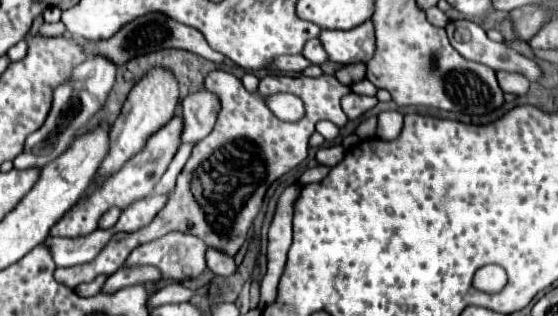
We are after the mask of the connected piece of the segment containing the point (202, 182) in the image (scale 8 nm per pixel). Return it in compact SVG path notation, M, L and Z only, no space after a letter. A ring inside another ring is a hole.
M215 70L205 78L205 90L213 92L219 102L221 110L217 116L217 124L213 132L195 144L185 168L177 178L177 186L169 196L167 204L159 214L153 218L151 224L123 234L117 232L109 244L101 250L101 254L81 266L73 268L57 268L55 278L63 284L75 288L81 282L93 282L101 274L109 274L121 268L123 260L135 250L137 246L157 240L169 232L187 232L201 238L209 248L221 250L229 256L235 256L237 250L243 246L247 232L263 206L263 198L267 188L291 168L299 166L307 158L309 138L315 132L315 124L321 120L329 120L343 128L349 118L341 110L341 98L351 92L349 86L337 82L335 76L323 74L319 78L307 76L287 76L271 72L261 78L257 92L245 90L243 82L229 72ZM273 94L295 94L305 104L305 116L297 122L283 122L275 118L275 114L267 106L267 98Z

